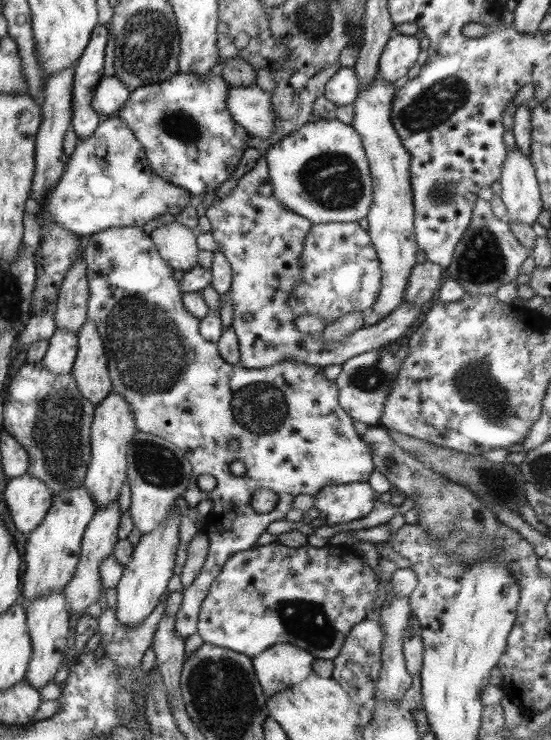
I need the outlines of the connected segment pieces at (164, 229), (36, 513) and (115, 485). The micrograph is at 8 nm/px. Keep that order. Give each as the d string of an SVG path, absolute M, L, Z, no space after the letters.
M178 222L161 224L148 234L158 255L173 270L184 273L197 265L196 233Z
M30 474L10 478L5 485L3 498L15 530L27 536L47 514L52 497L51 491Z
M110 393L94 408L90 424L90 456L82 482L95 508L109 506L119 496L119 490L126 479L126 452L129 440L137 432L131 416L130 406L118 394Z

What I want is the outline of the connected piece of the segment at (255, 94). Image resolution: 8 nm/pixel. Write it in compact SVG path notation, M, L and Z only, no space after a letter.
M256 84L251 86L227 85L225 103L227 112L235 124L244 128L247 134L268 139L276 122L271 110L270 94Z

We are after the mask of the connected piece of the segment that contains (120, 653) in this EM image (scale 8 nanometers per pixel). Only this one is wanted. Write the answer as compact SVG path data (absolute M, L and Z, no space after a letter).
M166 597L155 605L155 608L139 624L128 627L119 624L114 607L107 607L97 618L99 643L104 653L117 666L135 668L140 666L143 653L152 644L156 626L164 614Z

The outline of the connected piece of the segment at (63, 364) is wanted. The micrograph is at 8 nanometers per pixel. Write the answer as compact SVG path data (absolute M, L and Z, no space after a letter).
M55 330L42 359L43 368L51 375L61 376L72 371L76 356L77 336Z

